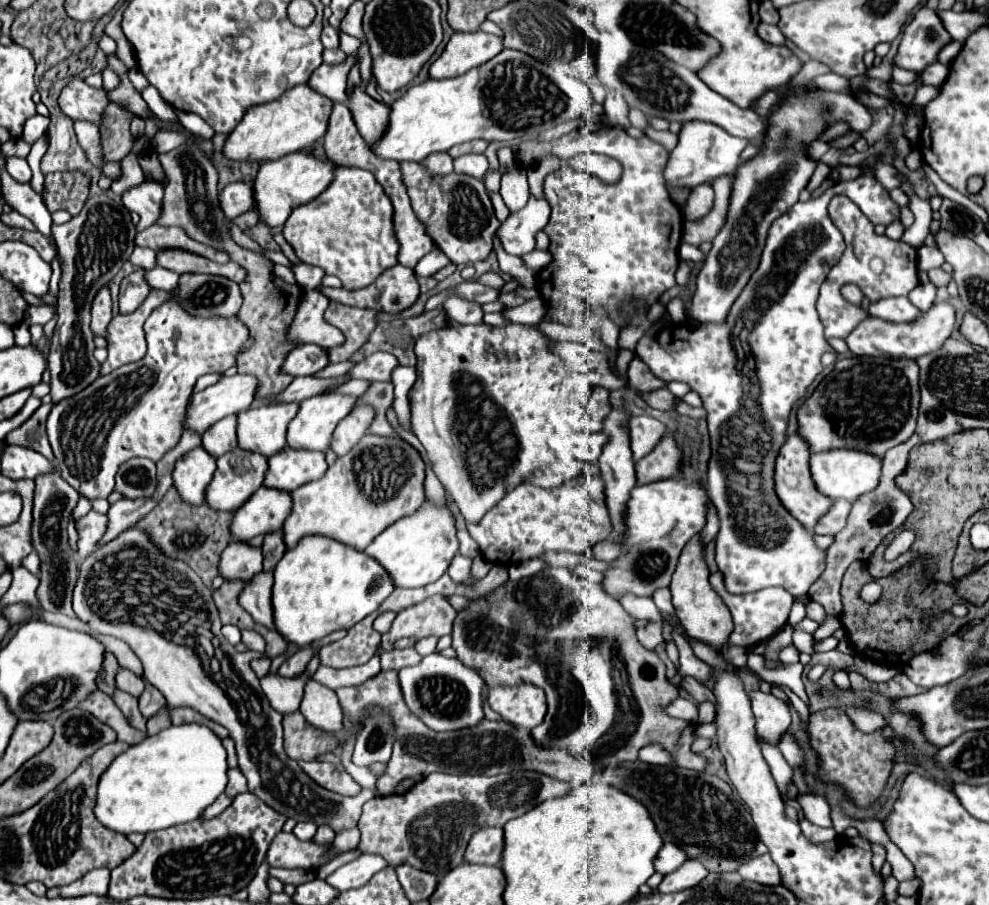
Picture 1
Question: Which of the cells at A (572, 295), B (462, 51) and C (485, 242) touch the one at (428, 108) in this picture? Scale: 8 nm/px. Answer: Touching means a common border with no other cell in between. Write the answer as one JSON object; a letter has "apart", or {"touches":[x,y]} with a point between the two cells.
{"A":{"touches":[525,139]},"B":{"touches":[468,70]},"C":{"touches":[410,161]}}

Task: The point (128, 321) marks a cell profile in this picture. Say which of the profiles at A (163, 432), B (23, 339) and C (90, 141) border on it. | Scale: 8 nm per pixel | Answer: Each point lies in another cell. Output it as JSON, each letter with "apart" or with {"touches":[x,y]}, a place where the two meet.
{"A":{"touches":[145,340]},"B":"apart","C":"apart"}

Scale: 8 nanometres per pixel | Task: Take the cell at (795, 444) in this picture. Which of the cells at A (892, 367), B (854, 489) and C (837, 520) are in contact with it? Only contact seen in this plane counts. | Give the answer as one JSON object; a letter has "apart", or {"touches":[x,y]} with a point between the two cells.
{"A":{"touches":[806,441]},"B":{"touches":[814,482]},"C":{"touches":[823,515]}}

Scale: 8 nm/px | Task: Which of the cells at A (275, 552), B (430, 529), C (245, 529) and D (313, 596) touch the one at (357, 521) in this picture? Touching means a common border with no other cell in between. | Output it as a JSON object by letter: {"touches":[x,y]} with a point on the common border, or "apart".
{"A":{"touches":[284,539]},"B":{"touches":[393,523]},"C":{"touches":[290,511]},"D":{"touches":[328,537]}}

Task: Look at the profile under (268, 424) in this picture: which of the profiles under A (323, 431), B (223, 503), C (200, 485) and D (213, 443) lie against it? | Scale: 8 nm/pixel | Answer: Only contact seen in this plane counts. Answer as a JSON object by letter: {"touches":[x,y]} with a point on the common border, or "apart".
{"A":{"touches":[289,423]},"B":{"touches":[253,450]},"C":"apart","D":{"touches":[236,431]}}

